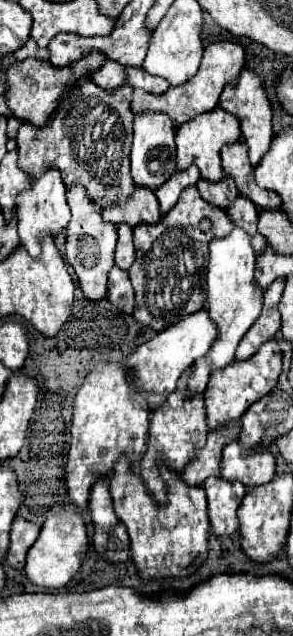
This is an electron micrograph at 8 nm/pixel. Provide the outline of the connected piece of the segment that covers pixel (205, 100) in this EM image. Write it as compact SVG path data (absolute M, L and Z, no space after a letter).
M214 42L204 50L202 64L198 68L198 74L184 82L182 86L170 86L166 94L146 94L146 90L134 90L132 94L132 112L140 114L144 110L160 110L170 114L172 122L178 126L182 122L188 122L196 118L202 112L210 112L214 106L218 106L218 98L222 94L222 88L226 84L234 84L238 80L238 74L244 66L244 48L236 42Z

